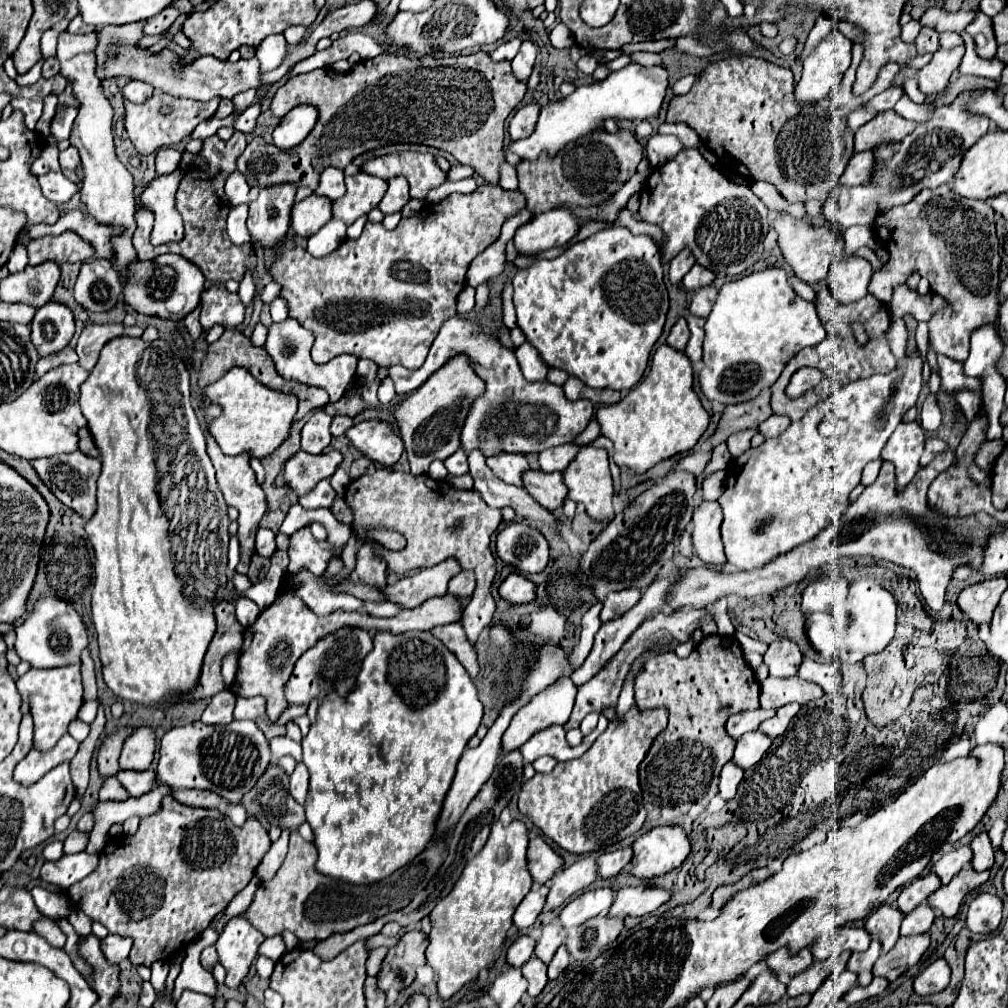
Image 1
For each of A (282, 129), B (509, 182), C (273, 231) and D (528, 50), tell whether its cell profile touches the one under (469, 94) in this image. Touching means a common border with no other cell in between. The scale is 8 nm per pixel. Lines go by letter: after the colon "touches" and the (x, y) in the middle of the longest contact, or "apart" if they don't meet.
A: touches (299, 104)
B: touches (499, 172)
C: touches (281, 184)
D: touches (514, 73)

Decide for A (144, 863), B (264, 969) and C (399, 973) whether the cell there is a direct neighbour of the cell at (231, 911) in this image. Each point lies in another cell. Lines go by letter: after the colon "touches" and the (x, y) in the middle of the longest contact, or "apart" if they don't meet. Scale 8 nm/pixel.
A: touches (240, 890)
B: apart
C: apart

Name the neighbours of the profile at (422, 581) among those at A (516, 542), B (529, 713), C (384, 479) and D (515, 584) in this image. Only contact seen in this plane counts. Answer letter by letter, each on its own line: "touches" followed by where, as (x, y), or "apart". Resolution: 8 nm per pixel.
A: apart
B: apart
C: touches (437, 564)
D: apart

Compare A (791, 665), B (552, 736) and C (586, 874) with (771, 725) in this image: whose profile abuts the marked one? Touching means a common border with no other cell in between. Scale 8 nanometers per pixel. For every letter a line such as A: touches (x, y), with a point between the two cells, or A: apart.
A: apart
B: apart
C: apart

